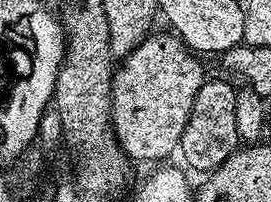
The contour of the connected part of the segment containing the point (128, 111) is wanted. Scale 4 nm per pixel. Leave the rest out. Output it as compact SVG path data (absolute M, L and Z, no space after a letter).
M165 32L145 37L136 51L121 58L114 70L110 120L114 123L114 136L134 163L165 162L162 160L181 146L184 127L188 127L188 115L192 115L192 103L196 103L200 87L208 79L202 66L203 58L188 48L181 37Z

